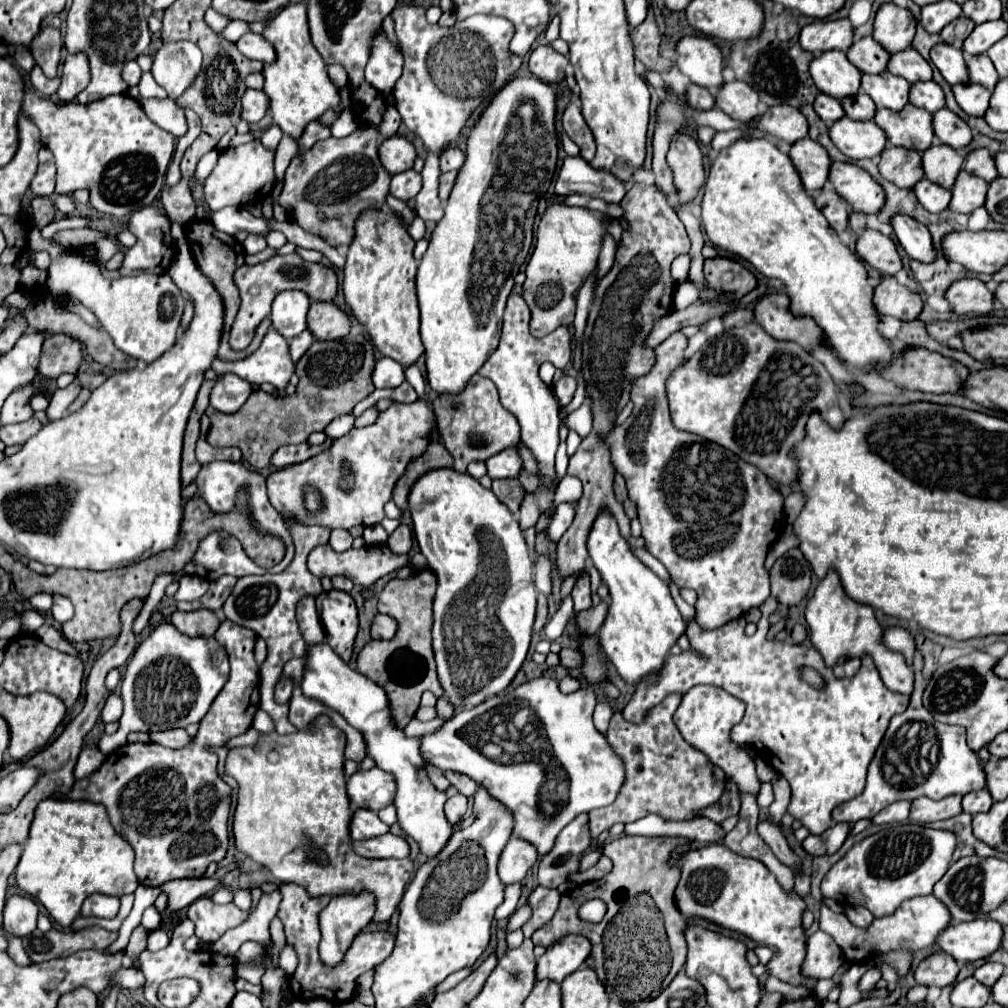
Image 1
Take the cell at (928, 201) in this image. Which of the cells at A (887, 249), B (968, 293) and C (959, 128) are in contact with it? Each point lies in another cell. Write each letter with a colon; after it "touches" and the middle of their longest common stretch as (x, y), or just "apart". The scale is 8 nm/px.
A: apart
B: apart
C: apart

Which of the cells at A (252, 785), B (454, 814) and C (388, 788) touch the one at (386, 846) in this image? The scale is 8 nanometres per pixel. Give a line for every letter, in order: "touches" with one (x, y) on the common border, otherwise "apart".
A: touches (374, 858)
B: apart
C: apart

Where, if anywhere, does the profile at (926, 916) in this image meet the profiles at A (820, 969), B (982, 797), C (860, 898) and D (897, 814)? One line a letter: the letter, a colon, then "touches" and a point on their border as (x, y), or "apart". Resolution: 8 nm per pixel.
A: touches (831, 938)
B: apart
C: touches (901, 904)
D: apart

